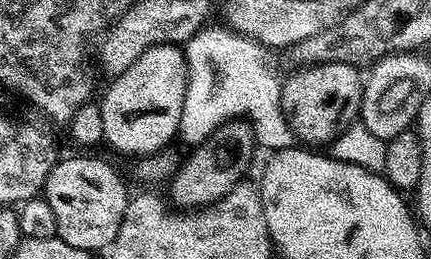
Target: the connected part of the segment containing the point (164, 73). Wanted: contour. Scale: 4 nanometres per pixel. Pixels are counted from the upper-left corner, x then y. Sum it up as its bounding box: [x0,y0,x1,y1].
[101,44,187,156]

